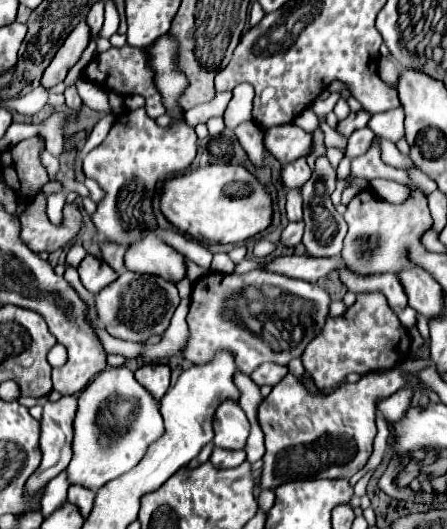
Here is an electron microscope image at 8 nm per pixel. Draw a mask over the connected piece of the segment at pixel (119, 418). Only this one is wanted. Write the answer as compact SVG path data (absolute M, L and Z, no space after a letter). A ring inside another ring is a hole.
M107 367L79 393L73 427L73 459L67 467L67 481L69 485L81 485L93 491L131 471L143 459L147 447L165 431L155 399L137 383L127 367Z

